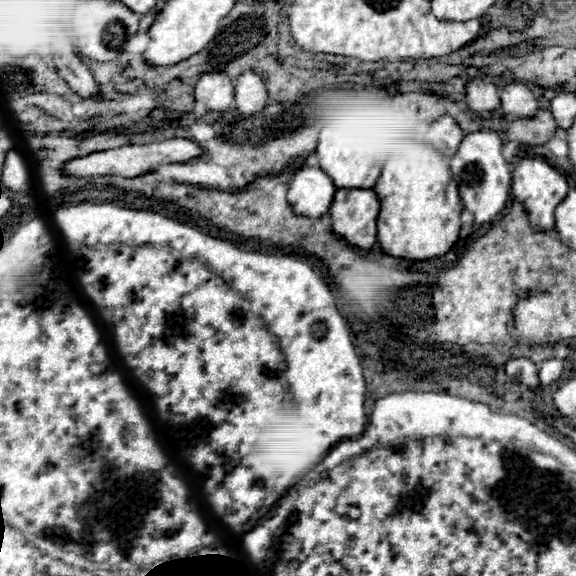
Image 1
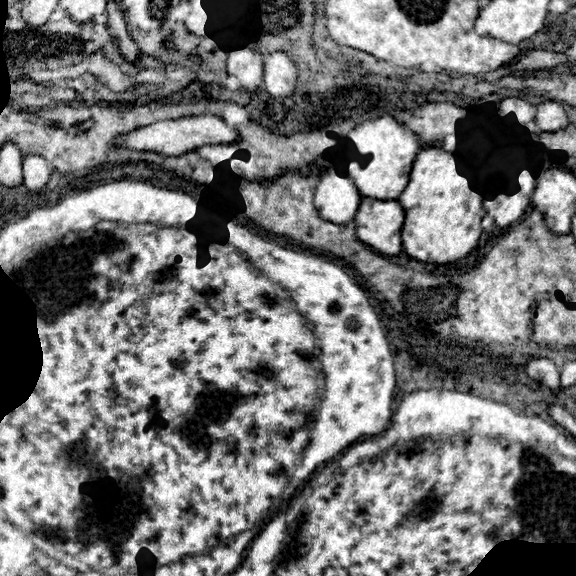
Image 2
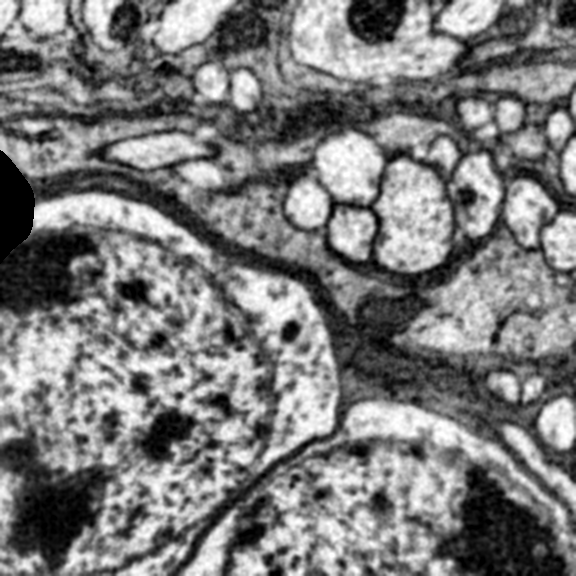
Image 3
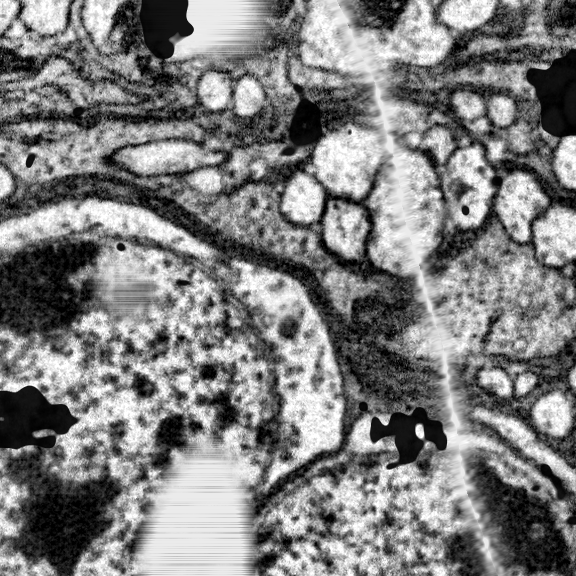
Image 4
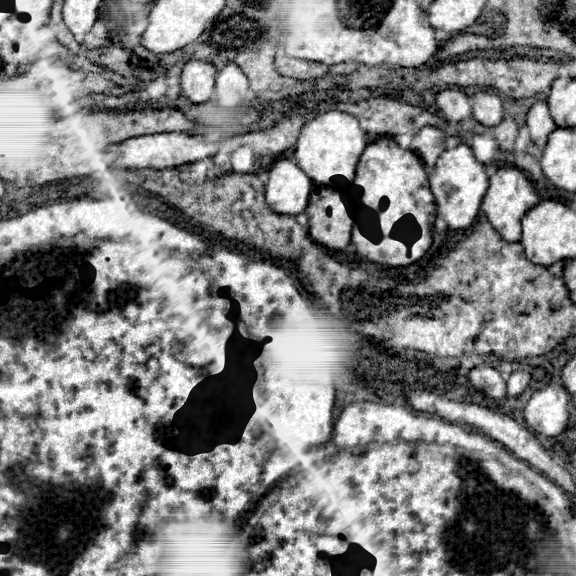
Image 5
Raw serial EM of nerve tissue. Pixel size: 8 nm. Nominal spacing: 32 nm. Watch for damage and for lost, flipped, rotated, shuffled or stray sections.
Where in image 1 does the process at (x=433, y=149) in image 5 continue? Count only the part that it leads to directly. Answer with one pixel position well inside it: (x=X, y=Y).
(x=445, y=136)

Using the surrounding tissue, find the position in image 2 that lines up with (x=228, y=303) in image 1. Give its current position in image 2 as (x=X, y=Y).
(x=258, y=287)

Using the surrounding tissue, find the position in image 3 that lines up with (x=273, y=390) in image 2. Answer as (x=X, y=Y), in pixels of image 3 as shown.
(x=229, y=415)

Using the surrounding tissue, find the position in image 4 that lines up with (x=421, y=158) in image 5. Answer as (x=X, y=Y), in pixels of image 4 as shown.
(x=433, y=157)

